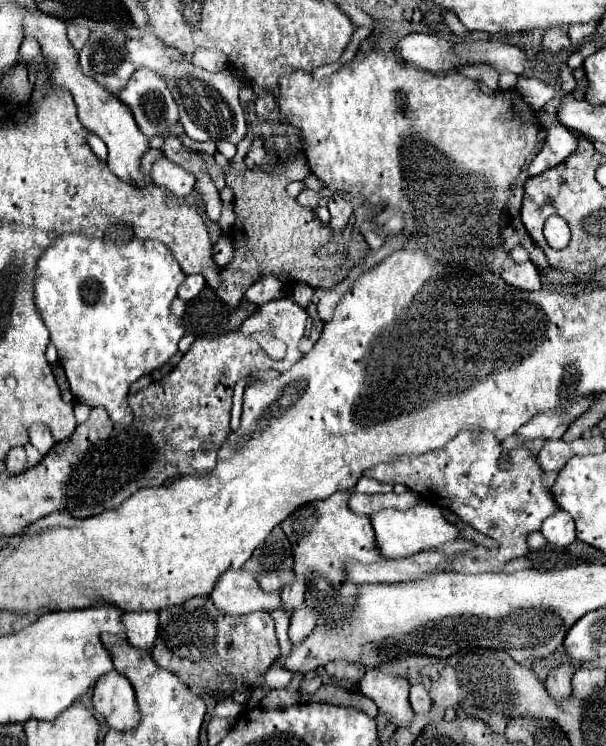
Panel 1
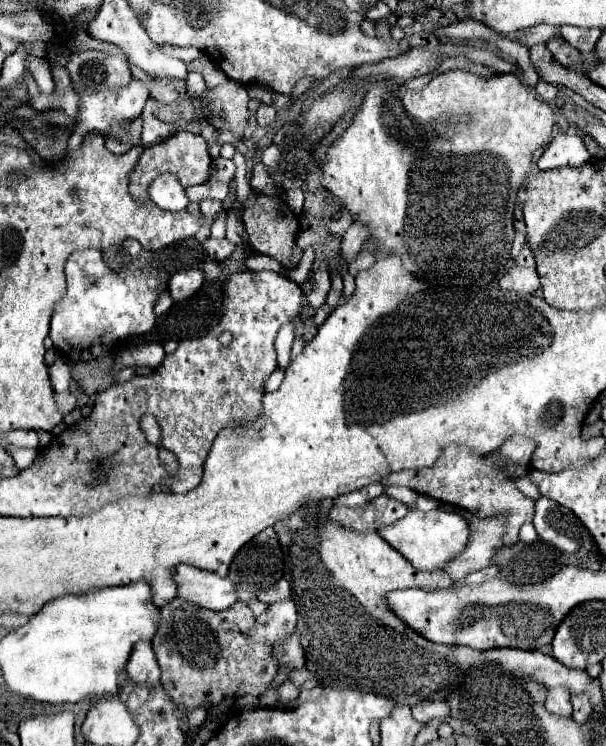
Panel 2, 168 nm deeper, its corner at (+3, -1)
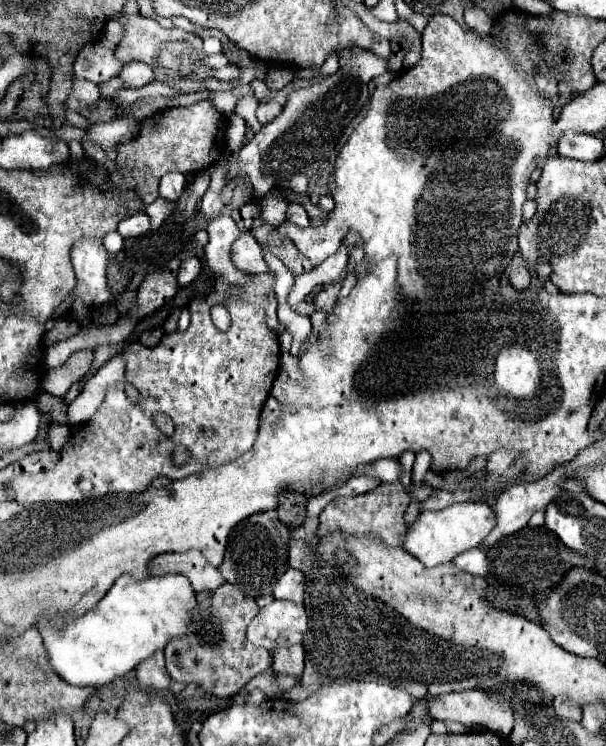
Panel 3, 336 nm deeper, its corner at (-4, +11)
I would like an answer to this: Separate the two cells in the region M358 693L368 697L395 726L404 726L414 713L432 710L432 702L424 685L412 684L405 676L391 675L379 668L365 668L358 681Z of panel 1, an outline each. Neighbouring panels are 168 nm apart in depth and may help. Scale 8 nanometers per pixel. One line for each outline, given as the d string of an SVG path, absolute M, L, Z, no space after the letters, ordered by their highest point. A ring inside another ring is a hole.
M365 668L358 681L358 693L368 697L395 726L404 726L414 711L409 704L410 683L401 675L391 675L379 668Z
M412 684L408 699L414 713L427 713L432 710L431 698L424 685Z

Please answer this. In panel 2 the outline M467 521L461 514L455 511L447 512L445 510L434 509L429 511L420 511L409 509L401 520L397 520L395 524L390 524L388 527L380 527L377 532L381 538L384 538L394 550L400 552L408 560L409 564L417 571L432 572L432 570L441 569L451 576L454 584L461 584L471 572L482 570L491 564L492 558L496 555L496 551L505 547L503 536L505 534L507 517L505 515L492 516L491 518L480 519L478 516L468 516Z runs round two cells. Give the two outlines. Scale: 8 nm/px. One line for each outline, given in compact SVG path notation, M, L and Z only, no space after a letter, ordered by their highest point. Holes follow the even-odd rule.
M409 509L408 514L401 520L388 527L380 527L377 532L394 550L400 552L414 569L425 572L442 570L444 565L455 560L456 556L466 549L470 533L469 521L461 514L440 509L429 511Z
M475 515L468 518L471 533L466 549L442 569L451 576L454 584L461 584L461 580L471 572L489 566L496 551L505 547L503 542L507 521L505 515L483 519Z

